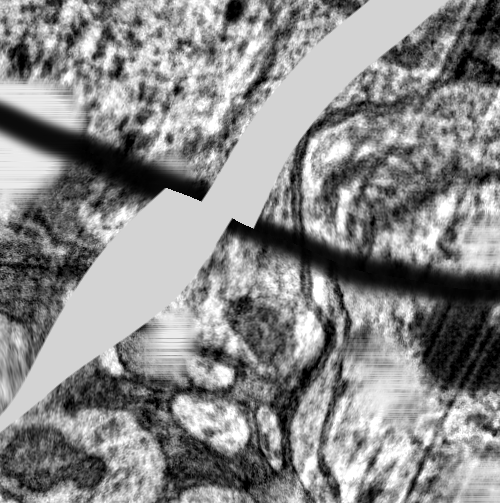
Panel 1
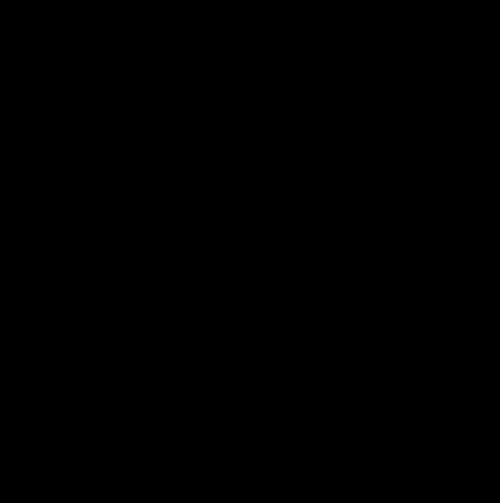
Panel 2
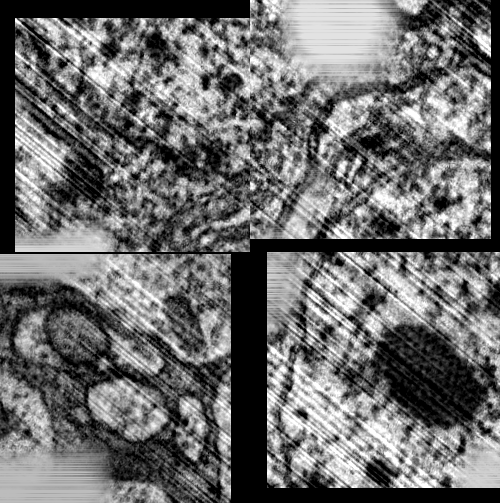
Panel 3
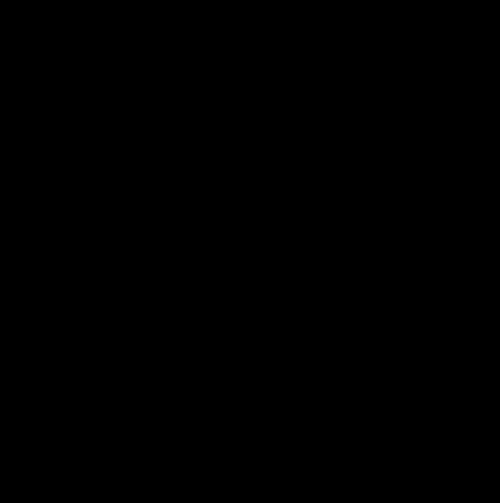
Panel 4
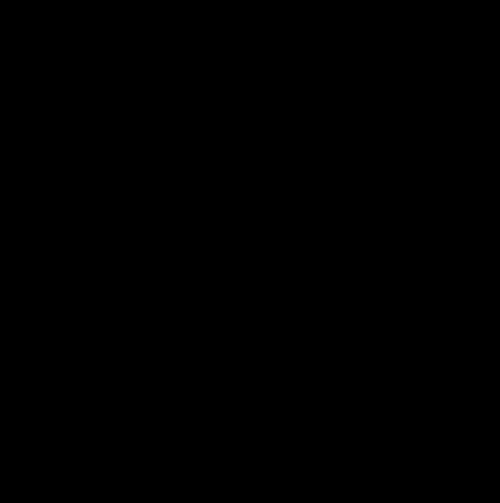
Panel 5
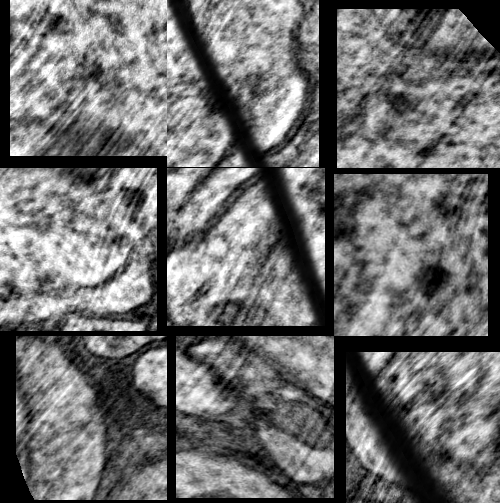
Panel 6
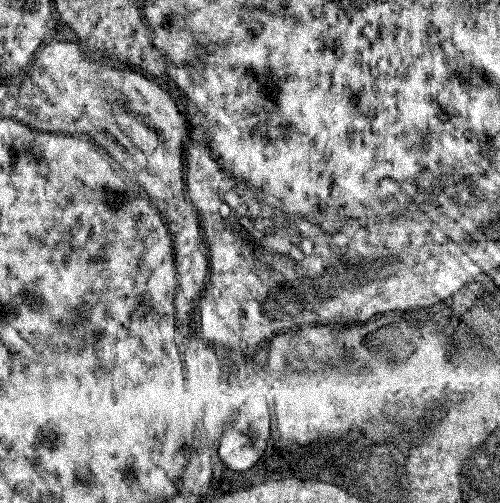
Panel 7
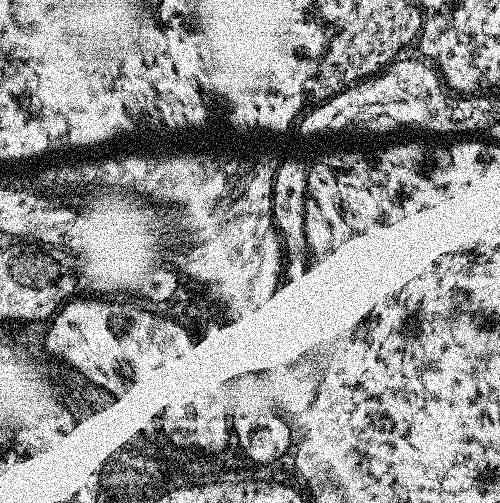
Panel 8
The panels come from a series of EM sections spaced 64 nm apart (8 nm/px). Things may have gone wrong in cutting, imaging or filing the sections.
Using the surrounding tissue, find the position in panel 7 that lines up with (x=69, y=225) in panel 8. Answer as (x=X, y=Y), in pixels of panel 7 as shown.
(x=382, y=292)

